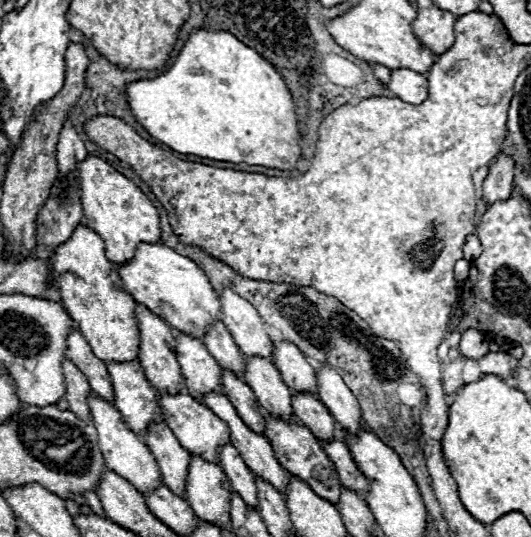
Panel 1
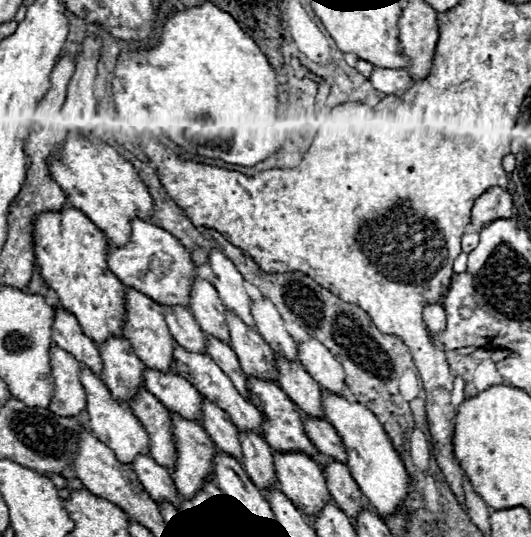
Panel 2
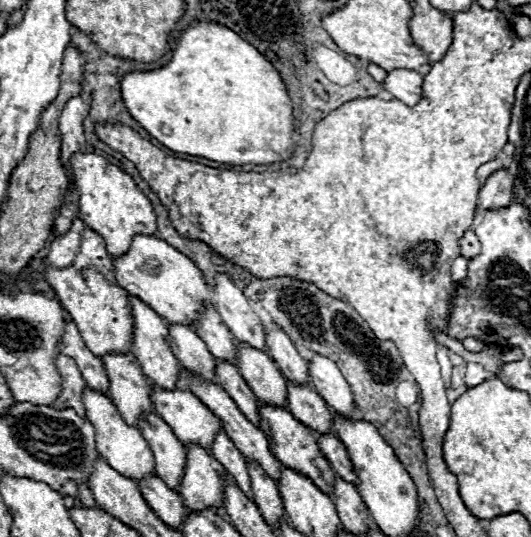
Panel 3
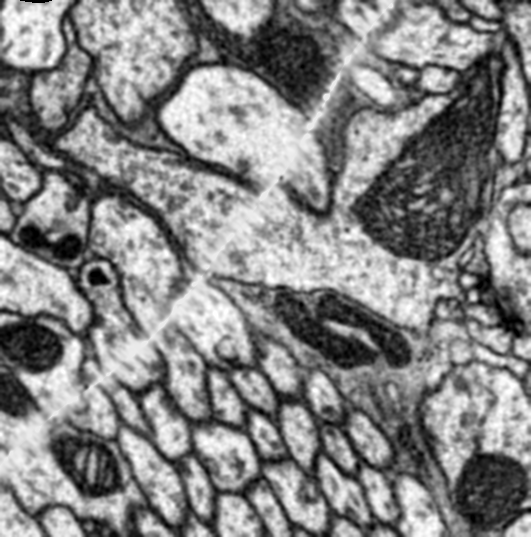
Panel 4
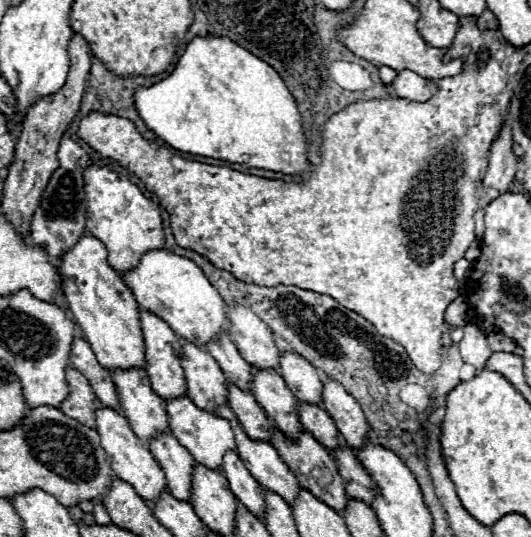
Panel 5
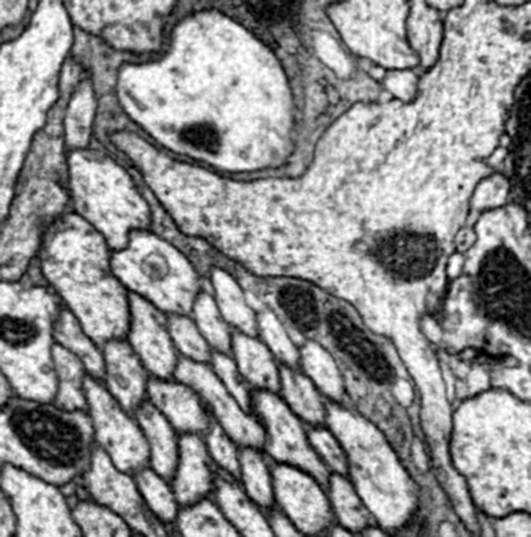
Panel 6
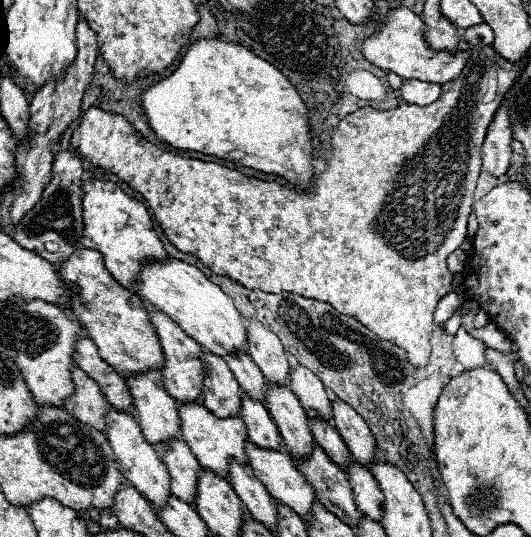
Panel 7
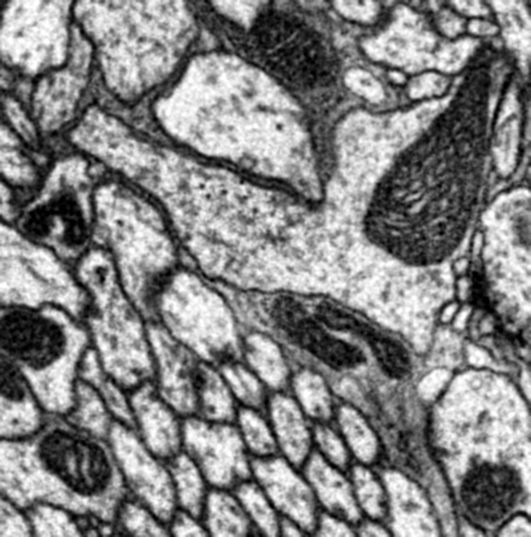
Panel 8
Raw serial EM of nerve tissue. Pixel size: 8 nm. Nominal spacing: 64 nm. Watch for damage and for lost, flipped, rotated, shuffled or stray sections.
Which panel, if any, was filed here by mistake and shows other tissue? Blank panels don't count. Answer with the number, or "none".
none

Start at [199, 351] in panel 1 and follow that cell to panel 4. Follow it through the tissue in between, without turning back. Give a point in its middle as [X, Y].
[228, 406]

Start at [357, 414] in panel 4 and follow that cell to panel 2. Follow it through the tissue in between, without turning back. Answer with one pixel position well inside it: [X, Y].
[320, 363]

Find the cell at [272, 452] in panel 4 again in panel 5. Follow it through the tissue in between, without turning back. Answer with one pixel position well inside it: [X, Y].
[253, 418]

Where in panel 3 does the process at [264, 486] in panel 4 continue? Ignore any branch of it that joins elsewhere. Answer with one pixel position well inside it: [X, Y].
[225, 451]

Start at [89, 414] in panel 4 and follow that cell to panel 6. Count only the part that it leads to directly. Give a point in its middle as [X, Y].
[70, 397]

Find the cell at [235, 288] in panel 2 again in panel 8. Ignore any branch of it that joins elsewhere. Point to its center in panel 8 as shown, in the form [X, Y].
[264, 357]

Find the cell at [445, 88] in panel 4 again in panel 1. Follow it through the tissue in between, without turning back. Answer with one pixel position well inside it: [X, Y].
[408, 86]

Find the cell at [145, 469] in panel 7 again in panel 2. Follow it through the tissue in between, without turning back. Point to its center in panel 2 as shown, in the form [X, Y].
[111, 422]

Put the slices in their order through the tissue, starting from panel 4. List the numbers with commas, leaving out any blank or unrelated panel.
4, 8, 7, 5, 1, 3, 6, 2

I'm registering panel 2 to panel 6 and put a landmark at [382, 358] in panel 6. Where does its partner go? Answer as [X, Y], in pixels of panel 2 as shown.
[390, 360]

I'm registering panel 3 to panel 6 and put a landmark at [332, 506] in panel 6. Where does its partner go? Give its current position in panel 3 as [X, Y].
[331, 501]

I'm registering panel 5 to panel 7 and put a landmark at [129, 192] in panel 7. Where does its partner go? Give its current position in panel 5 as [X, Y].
[140, 189]

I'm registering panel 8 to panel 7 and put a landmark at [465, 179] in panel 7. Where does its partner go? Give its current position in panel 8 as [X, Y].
[471, 185]

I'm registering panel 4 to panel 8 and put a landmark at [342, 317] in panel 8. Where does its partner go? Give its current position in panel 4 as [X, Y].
[346, 312]

